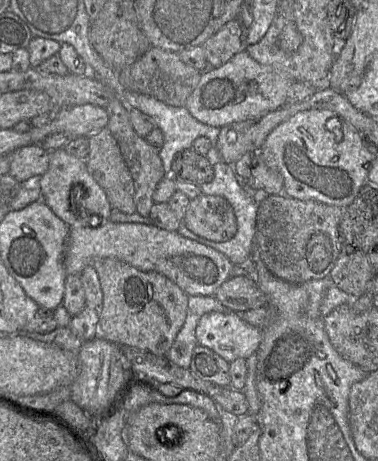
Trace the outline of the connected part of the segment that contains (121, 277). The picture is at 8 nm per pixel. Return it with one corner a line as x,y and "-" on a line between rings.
114,258
95,259
91,264
98,274
103,294
102,306
99,312
98,335
119,347
133,347
166,357
178,332
183,326
188,313
188,295
170,279
157,272
139,270
123,261

